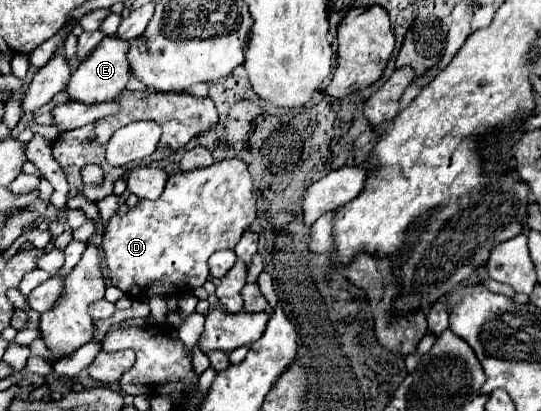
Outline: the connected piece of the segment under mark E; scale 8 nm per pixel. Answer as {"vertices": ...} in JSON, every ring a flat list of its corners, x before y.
{"vertices":[[114,35,104,37,102,43,72,71,70,81,66,85,66,93,70,95,70,99,84,103,84,105,94,105,94,103,104,103,104,101,116,99,126,89,126,83,130,79,126,51,132,45,140,47,140,37,132,39,132,41,124,41,124,39,118,39]]}

